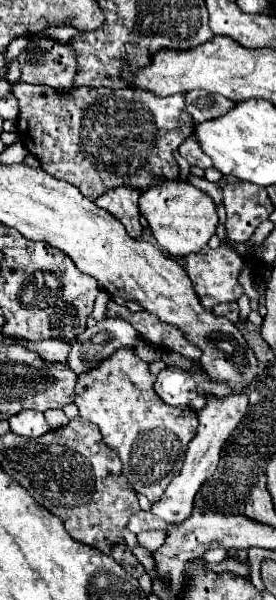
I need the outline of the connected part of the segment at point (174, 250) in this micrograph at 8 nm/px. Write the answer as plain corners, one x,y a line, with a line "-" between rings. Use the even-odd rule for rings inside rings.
156,178
154,186
140,194
140,214
148,220
158,244
174,256
188,256
198,252
204,244
208,244
218,226
214,200
190,182
170,178

